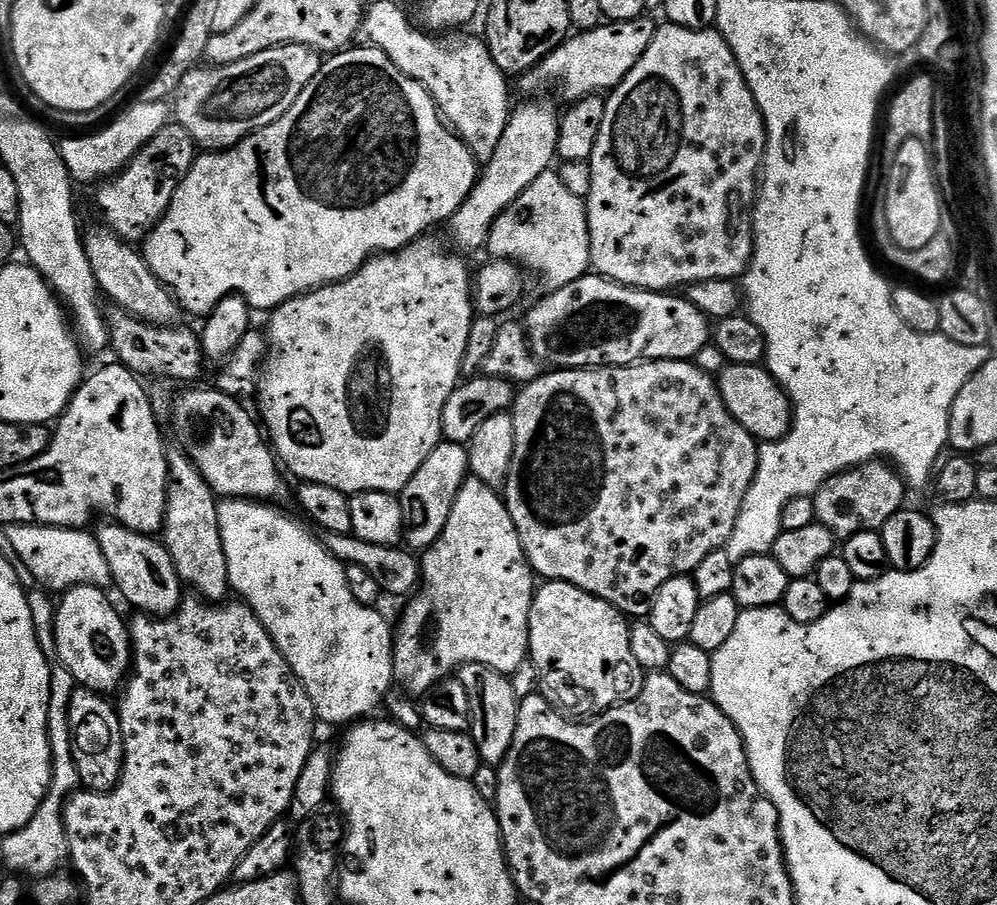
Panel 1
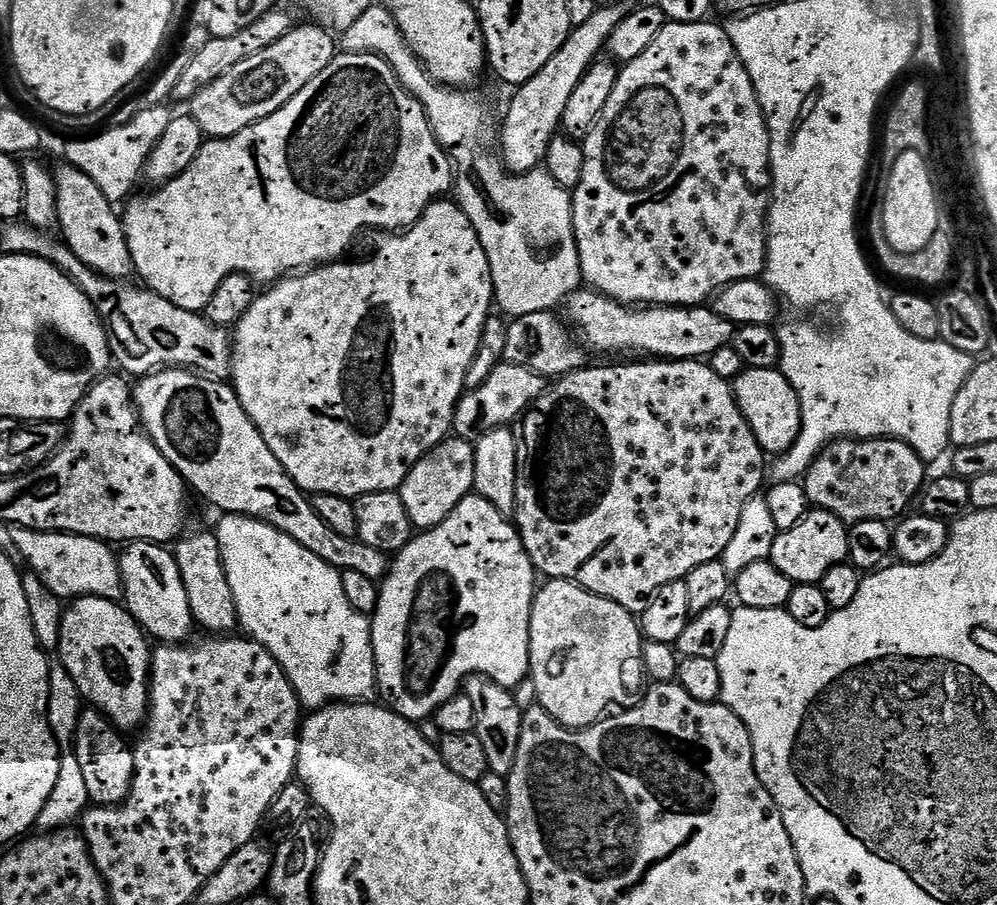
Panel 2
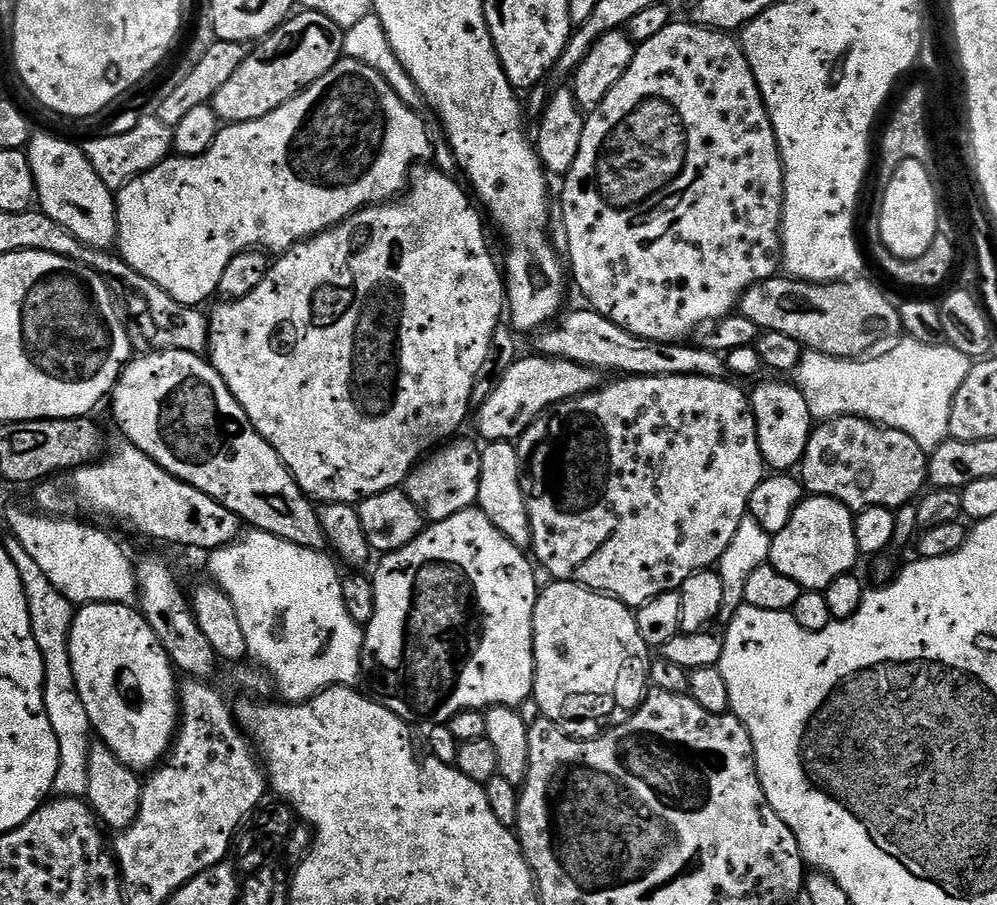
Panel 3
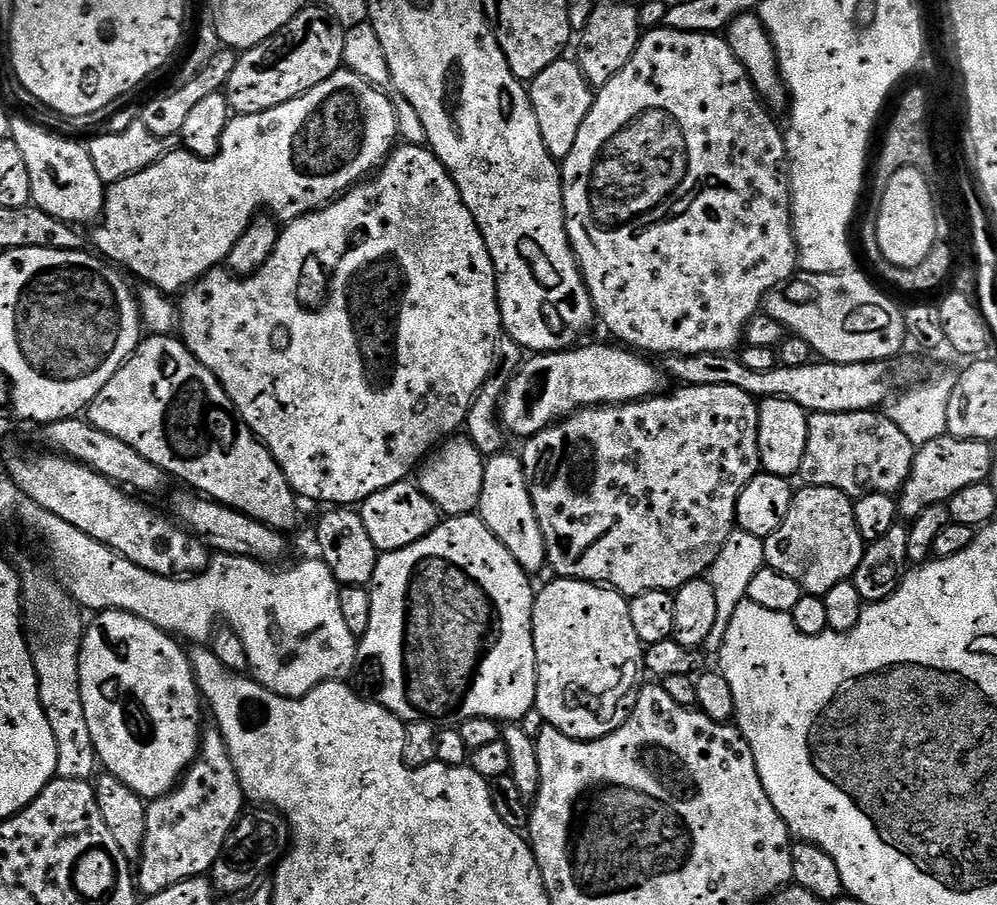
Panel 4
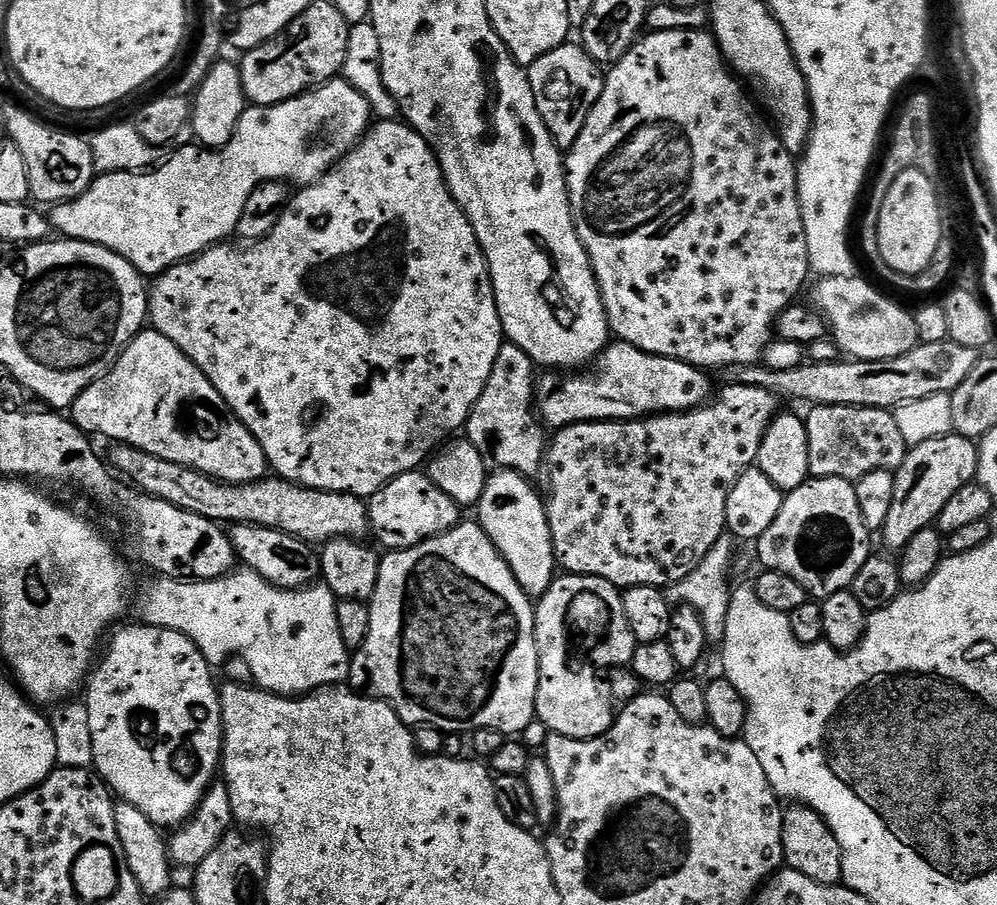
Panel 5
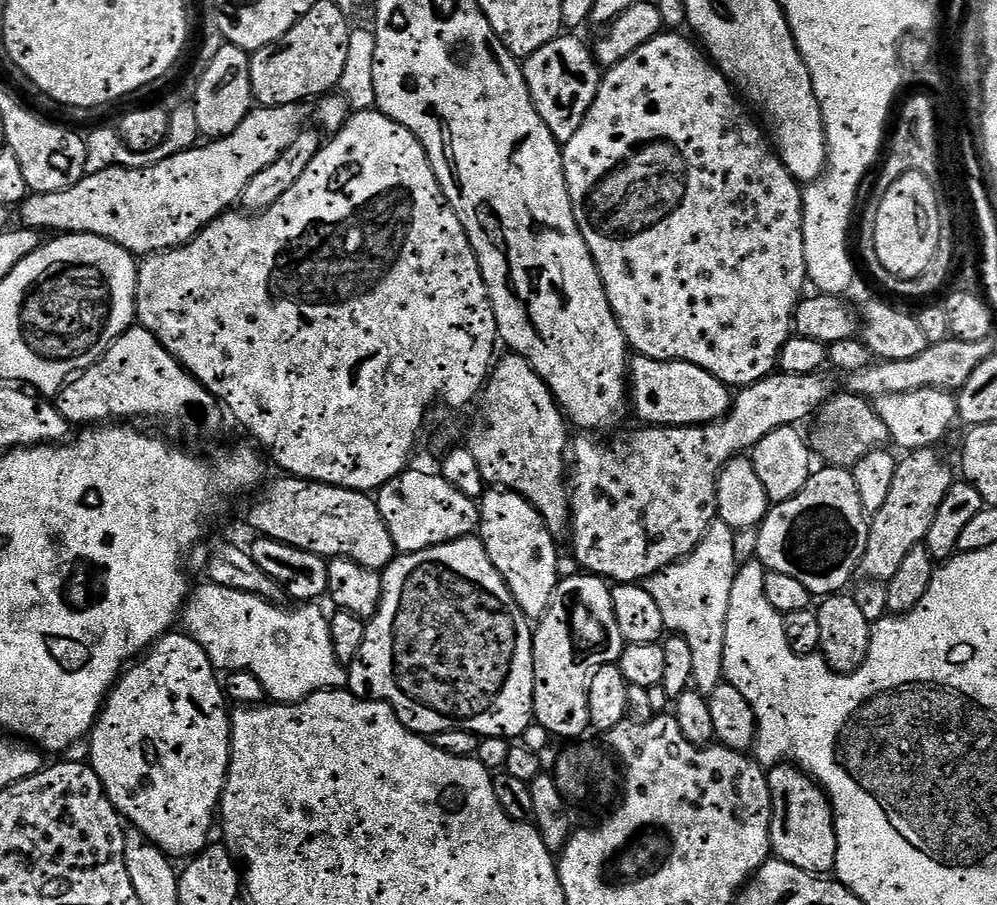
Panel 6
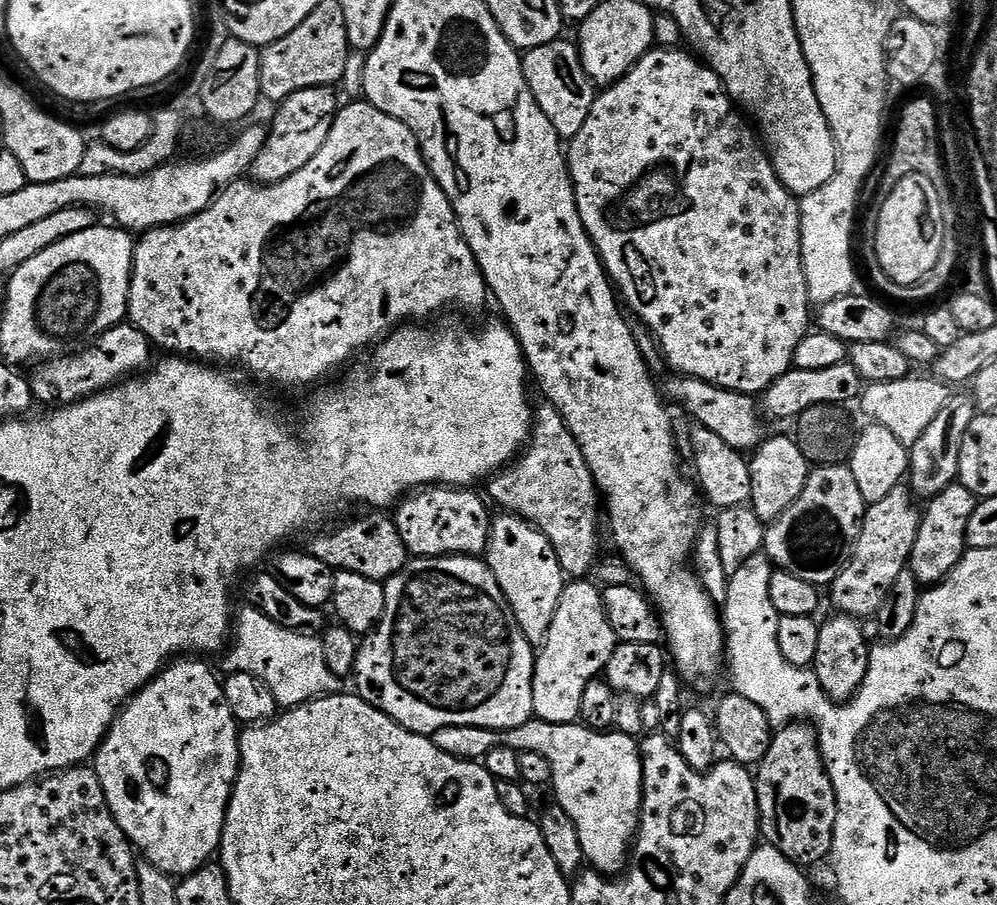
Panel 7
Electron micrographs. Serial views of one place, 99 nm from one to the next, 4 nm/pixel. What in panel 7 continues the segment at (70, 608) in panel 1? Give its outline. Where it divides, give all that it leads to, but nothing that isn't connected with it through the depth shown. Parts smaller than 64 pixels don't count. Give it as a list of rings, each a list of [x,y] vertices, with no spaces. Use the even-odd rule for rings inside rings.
[[[173,659],[120,709],[94,757],[106,802],[128,836],[128,843],[147,863],[173,878],[197,872],[217,855],[228,801],[240,773],[241,729],[226,703],[221,677],[216,677],[211,666],[200,660],[203,659]]]

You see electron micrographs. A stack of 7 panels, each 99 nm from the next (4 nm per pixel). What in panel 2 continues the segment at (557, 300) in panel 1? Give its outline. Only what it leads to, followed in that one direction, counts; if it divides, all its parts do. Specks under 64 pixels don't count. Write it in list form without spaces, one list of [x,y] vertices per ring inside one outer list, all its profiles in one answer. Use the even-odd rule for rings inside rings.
[[[595,290],[573,292],[566,301],[567,308],[567,323],[574,329],[581,345],[587,346],[593,353],[645,352],[648,358],[700,360],[711,358],[718,350],[729,347],[737,329],[737,325],[708,306],[629,306],[611,300],[609,296],[602,296]]]

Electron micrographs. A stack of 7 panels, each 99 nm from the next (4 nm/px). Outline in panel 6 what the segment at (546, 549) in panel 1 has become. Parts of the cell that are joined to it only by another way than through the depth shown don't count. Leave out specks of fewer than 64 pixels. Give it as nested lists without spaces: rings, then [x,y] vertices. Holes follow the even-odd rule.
[[[777,371],[775,374],[767,376],[764,380],[759,380],[756,384],[749,384],[746,388],[741,388],[735,393],[732,407],[728,409],[727,416],[716,420],[712,424],[691,424],[685,428],[670,428],[667,426],[640,426],[637,432],[632,432],[629,436],[620,436],[617,440],[612,440],[607,444],[604,440],[599,440],[596,434],[580,434],[580,437],[573,439],[570,444],[570,495],[572,497],[572,519],[570,521],[570,541],[572,540],[572,552],[576,555],[576,560],[581,564],[585,573],[593,576],[602,576],[609,582],[616,584],[634,584],[644,581],[648,576],[658,574],[662,569],[671,564],[678,563],[686,559],[695,550],[704,535],[710,530],[711,524],[718,518],[716,510],[716,483],[718,482],[722,470],[735,456],[747,453],[756,447],[766,434],[770,434],[776,428],[787,428],[789,426],[803,425],[803,420],[819,412],[833,396],[838,392],[838,387],[830,377],[824,376],[820,372],[811,372],[803,376],[802,374],[790,374],[789,372]]]

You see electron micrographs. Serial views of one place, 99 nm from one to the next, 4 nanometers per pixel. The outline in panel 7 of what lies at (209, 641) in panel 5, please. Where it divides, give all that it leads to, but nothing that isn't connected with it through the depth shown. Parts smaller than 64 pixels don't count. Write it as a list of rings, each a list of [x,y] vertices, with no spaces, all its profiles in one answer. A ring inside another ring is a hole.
[[[247,607],[241,612],[239,609],[235,617],[234,639],[222,656],[225,673],[249,672],[262,678],[262,682],[270,686],[277,705],[285,709],[305,704],[307,700],[316,700],[319,696],[335,696],[341,691],[341,677],[332,673],[330,666],[326,666],[319,635],[278,626],[278,622],[270,622],[270,618],[266,618],[259,608]]]

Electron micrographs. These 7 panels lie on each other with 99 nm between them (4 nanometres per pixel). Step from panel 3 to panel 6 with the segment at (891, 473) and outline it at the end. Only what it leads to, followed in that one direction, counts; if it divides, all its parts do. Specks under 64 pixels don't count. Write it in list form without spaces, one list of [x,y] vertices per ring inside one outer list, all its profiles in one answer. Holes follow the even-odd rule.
[[[837,393],[820,408],[815,420],[812,434],[808,436],[809,445],[813,453],[822,454],[823,461],[831,467],[855,467],[866,454],[881,451],[891,441],[888,427],[875,407],[856,393]]]

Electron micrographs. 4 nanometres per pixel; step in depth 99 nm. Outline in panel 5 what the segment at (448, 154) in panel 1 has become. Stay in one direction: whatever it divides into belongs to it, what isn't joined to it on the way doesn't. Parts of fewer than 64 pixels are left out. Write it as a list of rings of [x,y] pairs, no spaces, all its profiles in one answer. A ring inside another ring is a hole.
[[[343,78],[330,80],[302,96],[268,108],[248,106],[225,148],[180,148],[151,170],[97,175],[78,198],[51,205],[50,223],[63,239],[81,240],[114,250],[114,254],[126,258],[130,266],[137,268],[141,276],[155,278],[183,260],[192,260],[207,248],[225,243],[228,235],[235,233],[242,210],[246,210],[246,198],[250,198],[258,186],[273,182],[307,186],[322,179],[367,136],[373,120],[372,107],[366,98]]]

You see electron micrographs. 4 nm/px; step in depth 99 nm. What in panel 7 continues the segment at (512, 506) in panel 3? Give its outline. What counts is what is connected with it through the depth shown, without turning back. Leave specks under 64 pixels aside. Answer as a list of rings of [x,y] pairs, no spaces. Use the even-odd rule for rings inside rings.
[[[497,515],[490,530],[486,563],[498,586],[502,586],[502,594],[522,634],[526,634],[526,638],[534,646],[543,644],[550,630],[550,622],[554,622],[554,614],[558,610],[558,602],[566,583],[558,554],[554,554],[554,546],[550,546],[546,534],[542,534],[520,516]]]

